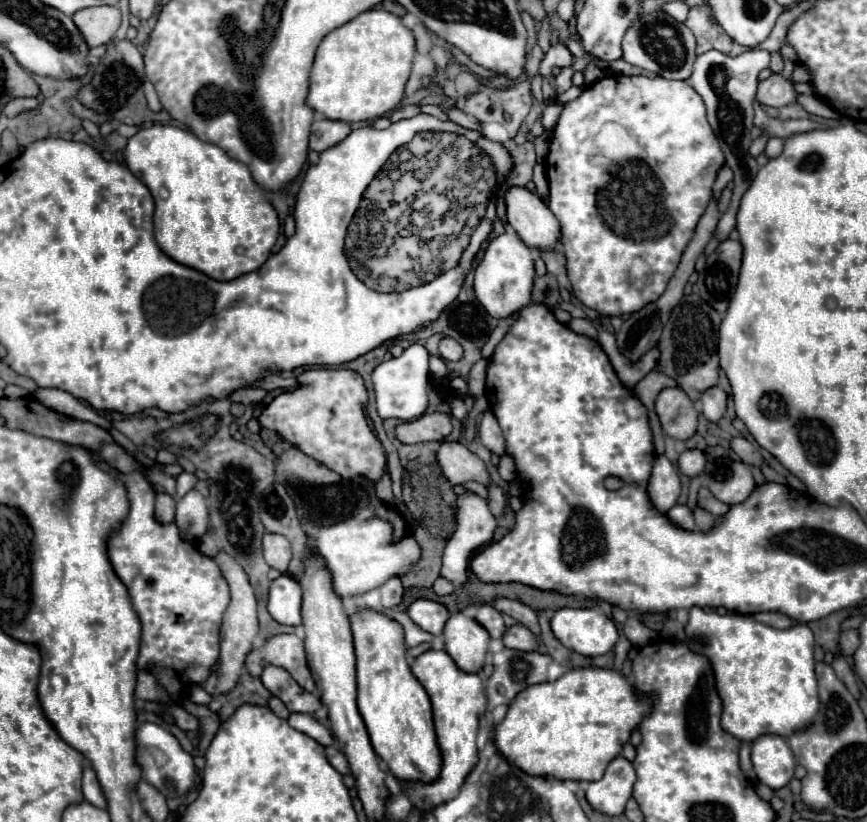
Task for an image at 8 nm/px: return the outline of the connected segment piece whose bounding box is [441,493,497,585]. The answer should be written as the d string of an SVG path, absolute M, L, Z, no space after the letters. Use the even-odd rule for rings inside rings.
M459 495L457 499L457 529L451 535L451 539L445 545L443 551L443 565L441 565L441 577L451 581L453 585L463 585L467 583L467 571L469 571L469 561L477 549L487 545L493 539L493 531L497 527L495 517L491 515L487 503L479 495Z

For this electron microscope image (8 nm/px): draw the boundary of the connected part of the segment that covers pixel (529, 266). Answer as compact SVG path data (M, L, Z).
M505 231L489 243L483 261L475 271L475 295L491 317L507 319L531 303L533 279L535 267L529 247L519 239L517 233Z

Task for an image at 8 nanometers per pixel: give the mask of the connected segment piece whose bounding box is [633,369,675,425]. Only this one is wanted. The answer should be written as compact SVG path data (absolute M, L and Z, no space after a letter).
M653 369L649 371L635 387L633 387L633 395L647 407L647 413L649 413L649 419L651 419L651 425L657 423L657 415L655 415L655 397L659 395L661 389L665 387L673 387L675 381L671 381L671 377L667 377L665 373L661 373L659 369Z

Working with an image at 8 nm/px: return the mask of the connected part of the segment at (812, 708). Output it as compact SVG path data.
M693 607L689 611L689 623L685 627L685 643L693 653L701 653L709 657L715 669L717 691L723 701L723 717L721 725L727 733L741 741L753 743L761 735L775 733L779 737L789 737L797 731L811 727L817 711L819 711L819 695L817 695L817 679L815 679L815 639L813 631L807 625L795 625L789 629L773 629L763 625L749 615L741 613L717 613L703 611L701 607Z

